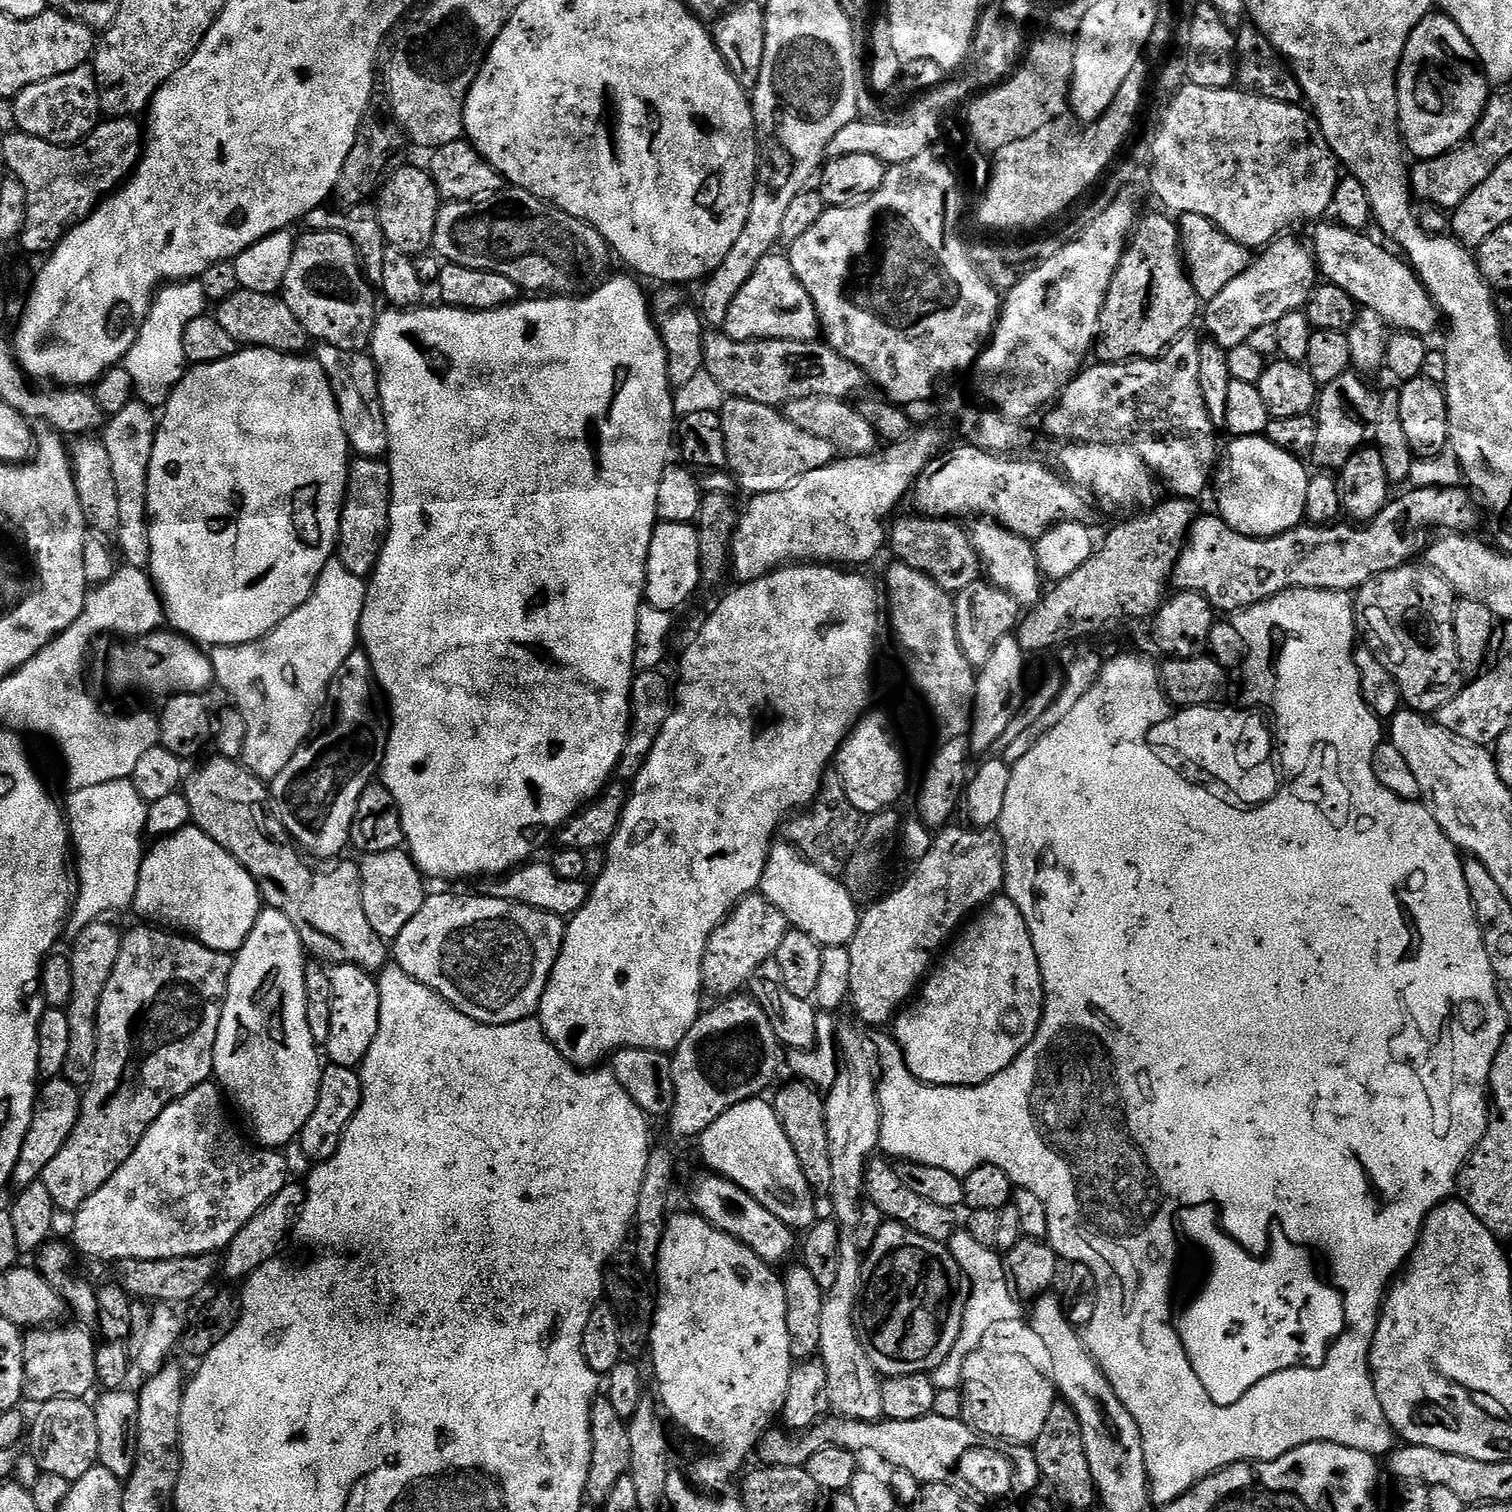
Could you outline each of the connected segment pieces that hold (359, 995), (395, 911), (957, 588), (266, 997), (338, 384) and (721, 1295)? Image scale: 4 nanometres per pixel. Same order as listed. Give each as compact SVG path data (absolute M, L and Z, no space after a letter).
M337 964L331 969L331 973L334 998L326 1056L331 1063L338 1066L359 1069L370 1050L370 1042L374 1042L374 1034L378 1034L382 1006L380 986L373 973L353 964Z
M395 848L363 857L360 864L360 885L366 914L374 930L378 930L378 934L384 940L395 941L397 934L406 926L406 922L410 922L410 918L414 918L414 914L422 910L426 899L424 883L426 883L424 873L407 851Z
M923 514L904 516L890 528L890 552L899 563L906 564L938 582L948 593L955 594L977 583L982 576L980 555L963 523L952 518L933 518Z
M265 907L256 920L254 930L250 930L240 951L235 953L222 1018L218 1022L218 1038L214 1042L212 1070L215 1083L227 1093L233 1105L236 1103L248 1115L256 1131L255 1139L263 1147L277 1150L287 1149L287 1144L299 1137L306 1122L310 1122L310 1114L314 1114L314 1106L318 1106L320 1093L322 1052L308 1021L304 956L304 943L290 918L286 918L282 910Z
M320 344L314 358L326 370L330 386L336 395L338 410L346 430L348 447L357 457L380 458L388 451L390 434L384 417L384 407L380 401L380 373L371 355L364 352L338 350L338 346Z
M695 1211L680 1212L669 1215L664 1225L664 1237L660 1243L660 1254L655 1261L655 1279L658 1281L658 1307L656 1310L656 1322L652 1325L652 1339L650 1341L650 1361L652 1368L656 1371L656 1384L660 1387L659 1403L663 1411L676 1422L680 1428L685 1428L692 1436L697 1436L700 1440L705 1440L712 1448L720 1451L720 1460L700 1460L696 1464L695 1483L701 1489L712 1494L720 1494L724 1487L732 1480L732 1475L744 1464L744 1459L748 1455L753 1455L754 1449L759 1445L760 1439L765 1432L773 1427L772 1420L781 1415L786 1402L786 1390L790 1382L790 1374L794 1367L794 1357L792 1355L792 1335L788 1333L788 1303L786 1302L786 1290L781 1273L773 1265L768 1264L754 1252L752 1248L744 1244L743 1241L731 1236L716 1228L710 1222L697 1216Z

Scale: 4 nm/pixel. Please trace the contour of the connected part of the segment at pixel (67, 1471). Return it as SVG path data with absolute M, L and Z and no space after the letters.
M58 1398L39 1405L35 1411L26 1444L41 1473L58 1474L61 1478L75 1481L99 1465L98 1421L94 1418L94 1407L87 1399Z

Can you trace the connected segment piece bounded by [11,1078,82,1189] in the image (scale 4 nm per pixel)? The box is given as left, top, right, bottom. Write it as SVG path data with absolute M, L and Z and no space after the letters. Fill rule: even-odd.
M57 1078L44 1080L36 1093L36 1105L30 1122L30 1130L26 1134L26 1142L22 1146L22 1154L18 1154L18 1162L12 1171L11 1183L17 1189L25 1188L43 1177L46 1166L54 1162L54 1157L62 1146L66 1146L68 1135L80 1117L81 1089L75 1088L69 1080Z

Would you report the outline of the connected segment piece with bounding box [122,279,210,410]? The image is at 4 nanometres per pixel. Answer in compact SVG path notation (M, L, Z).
M199 279L169 282L152 297L148 316L136 335L134 346L130 346L122 361L139 389L138 400L151 409L163 409L172 396L172 389L184 379L188 359L186 350L182 350L182 334L186 334L186 326L190 326L194 318L205 315L207 308L204 307L209 304Z

